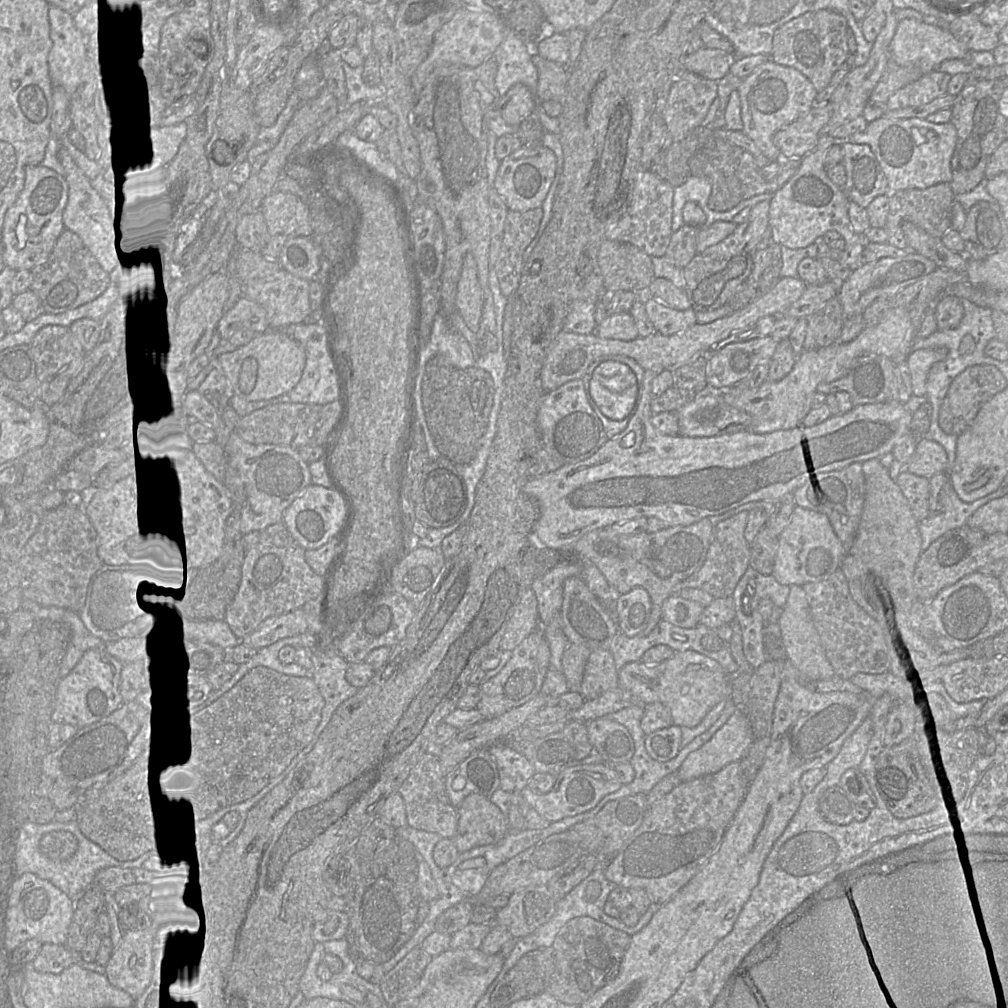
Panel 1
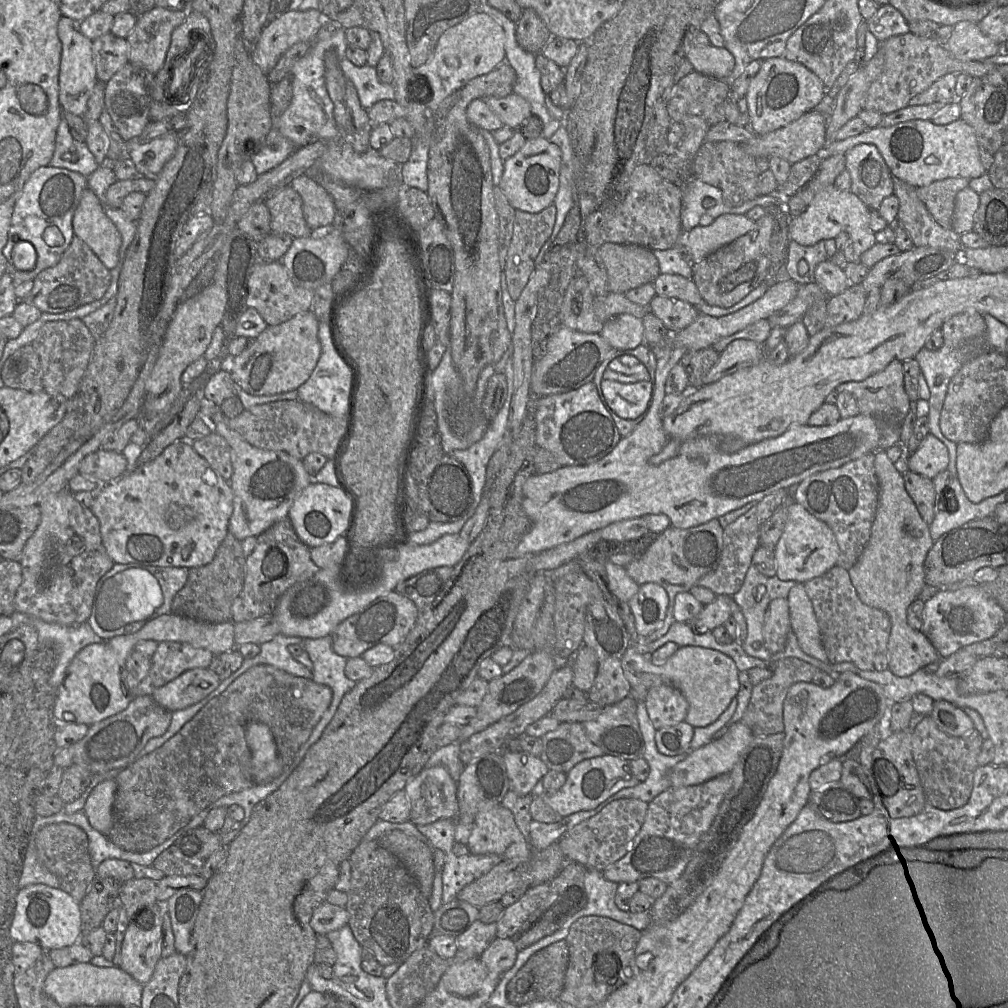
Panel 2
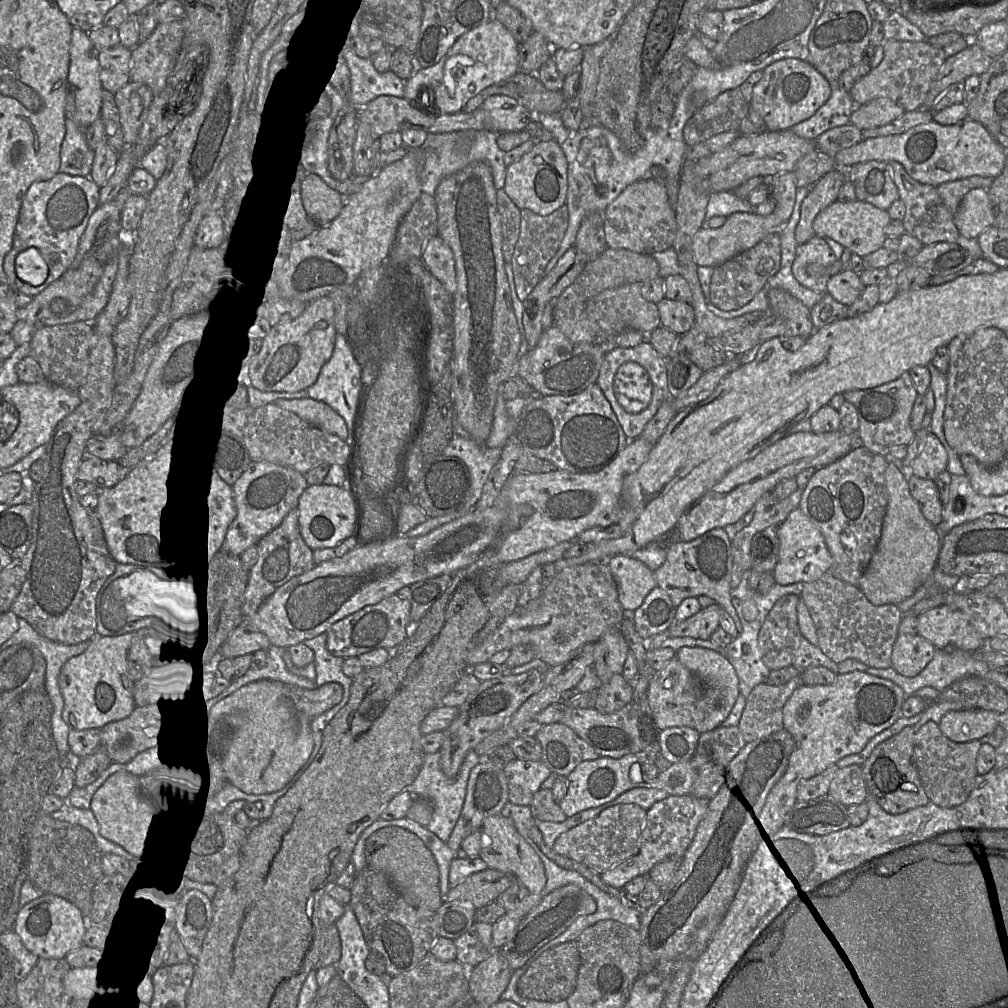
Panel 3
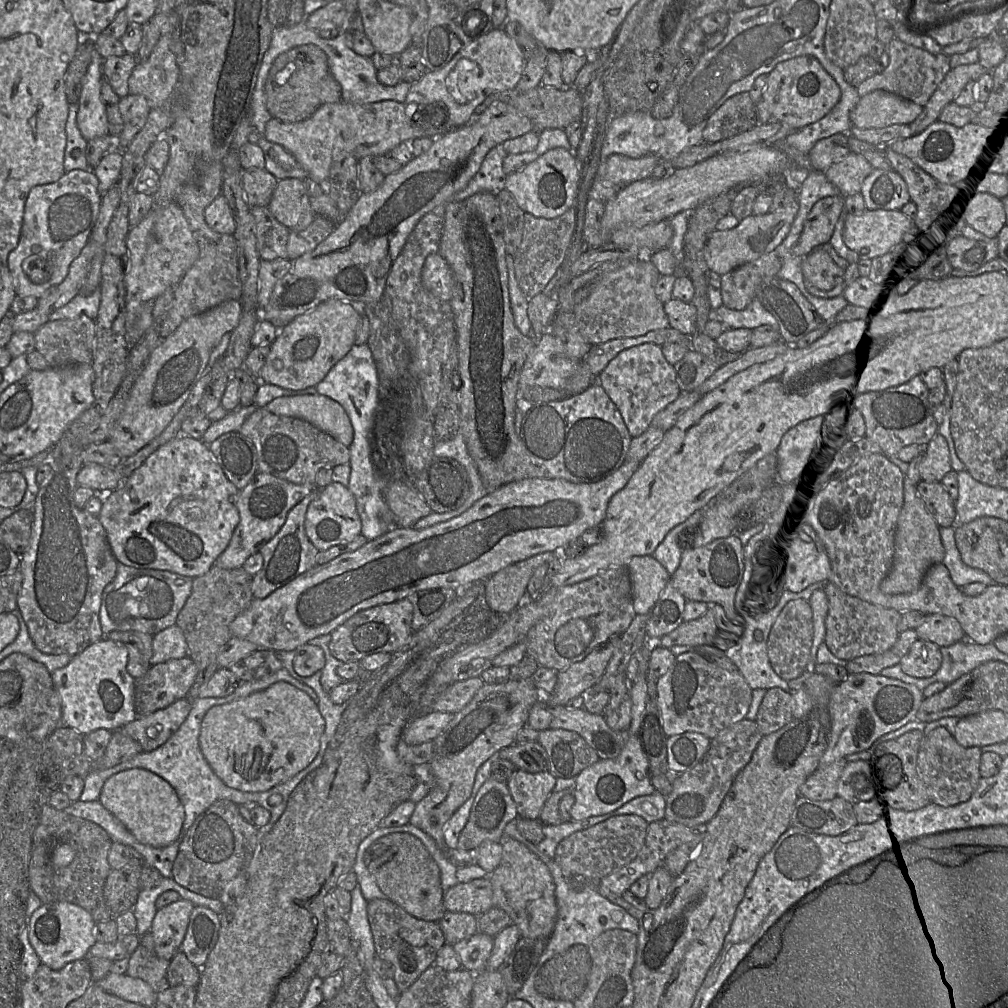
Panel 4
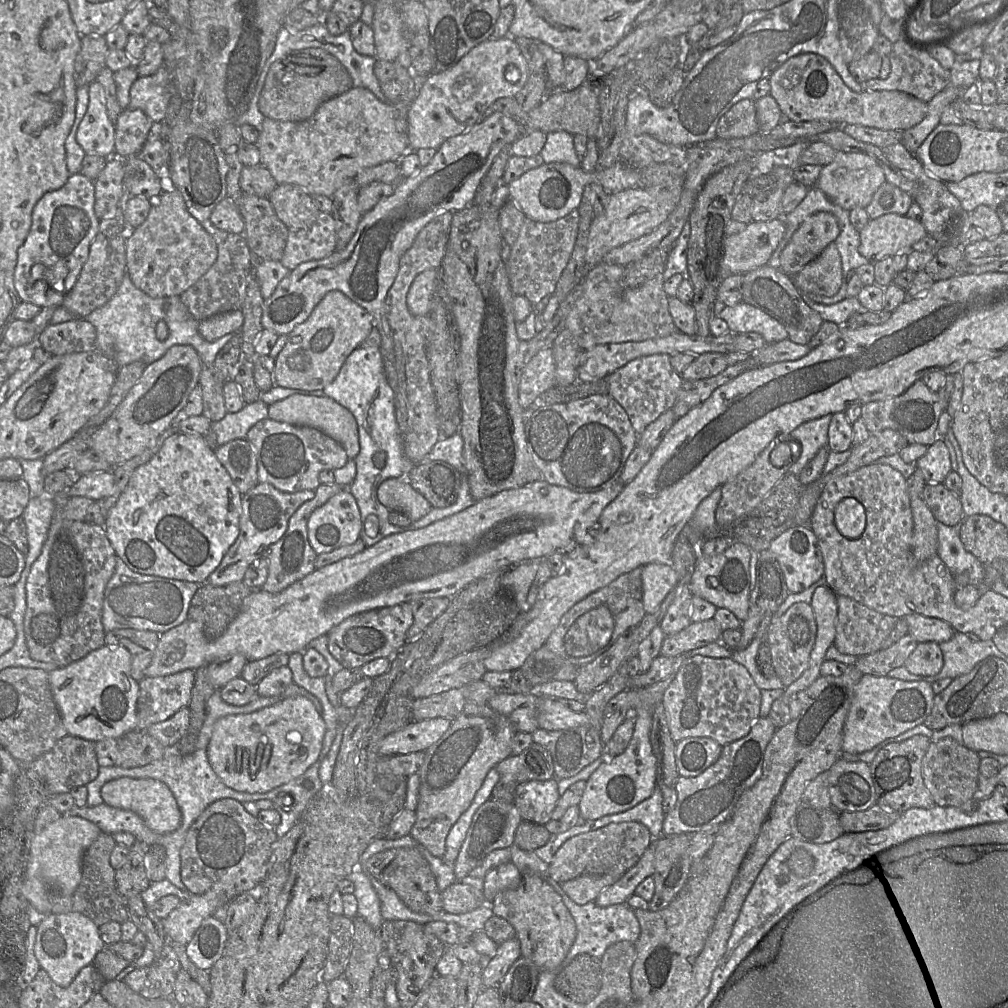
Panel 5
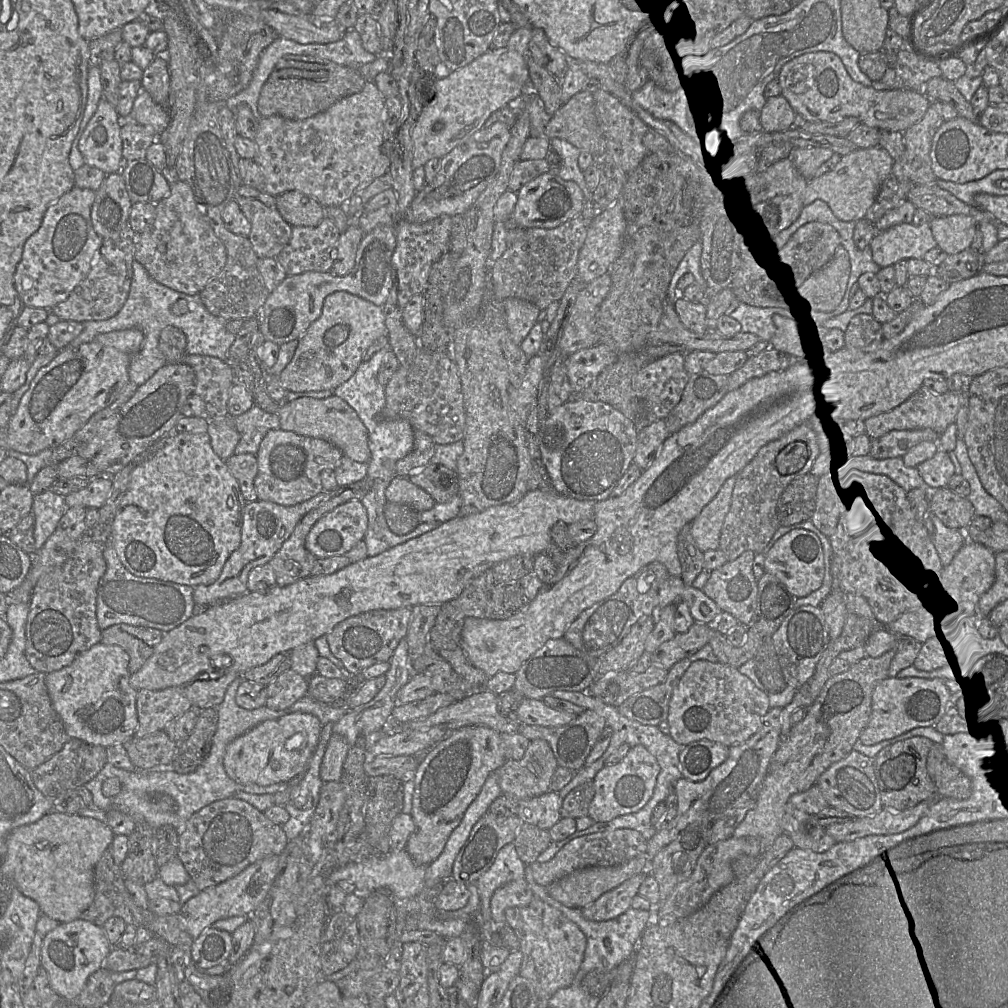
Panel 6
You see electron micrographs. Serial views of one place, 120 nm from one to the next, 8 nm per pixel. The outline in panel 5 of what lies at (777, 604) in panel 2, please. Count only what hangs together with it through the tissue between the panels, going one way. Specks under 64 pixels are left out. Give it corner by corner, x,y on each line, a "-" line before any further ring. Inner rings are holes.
793,604
782,616
773,619
766,633
776,677
787,688
806,670
817,634
815,615
810,604

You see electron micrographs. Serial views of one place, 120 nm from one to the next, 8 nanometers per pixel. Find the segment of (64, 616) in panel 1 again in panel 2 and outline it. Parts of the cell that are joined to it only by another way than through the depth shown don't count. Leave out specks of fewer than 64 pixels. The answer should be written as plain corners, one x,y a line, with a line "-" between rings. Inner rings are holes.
14,612
10,616
13,619
11,631
21,625
31,625
38,632
39,649
54,646
58,651
58,662
50,678
50,685
55,689
62,684
68,666
82,648
105,641
93,631
88,622
66,626
21,612

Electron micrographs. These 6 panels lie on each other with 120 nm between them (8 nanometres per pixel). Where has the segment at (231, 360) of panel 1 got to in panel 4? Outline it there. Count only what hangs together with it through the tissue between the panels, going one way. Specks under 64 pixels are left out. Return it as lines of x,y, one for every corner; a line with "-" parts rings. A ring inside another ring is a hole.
336,298
328,299
313,310
295,317
279,329
258,381
290,390
315,387
355,344
361,320
362,312
357,306

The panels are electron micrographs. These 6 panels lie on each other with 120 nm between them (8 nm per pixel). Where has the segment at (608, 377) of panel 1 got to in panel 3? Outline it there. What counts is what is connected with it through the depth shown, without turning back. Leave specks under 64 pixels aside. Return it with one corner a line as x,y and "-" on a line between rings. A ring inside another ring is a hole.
626,362
617,370
613,390
618,403
630,414
643,411
652,397
652,382
648,372
635,362

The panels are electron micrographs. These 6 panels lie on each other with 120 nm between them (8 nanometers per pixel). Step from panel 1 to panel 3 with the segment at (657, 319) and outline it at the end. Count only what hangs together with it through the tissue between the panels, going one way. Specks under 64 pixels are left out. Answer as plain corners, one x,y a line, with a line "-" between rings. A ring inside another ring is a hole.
663,298
657,303
657,308
661,326
678,336
684,335
694,326
695,313
690,303

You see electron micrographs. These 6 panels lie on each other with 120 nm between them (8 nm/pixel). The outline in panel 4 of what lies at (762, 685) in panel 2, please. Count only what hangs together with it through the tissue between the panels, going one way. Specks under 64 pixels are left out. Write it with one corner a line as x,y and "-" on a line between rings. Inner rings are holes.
780,688
767,689
755,719
760,733
763,736
771,734
792,719
791,692

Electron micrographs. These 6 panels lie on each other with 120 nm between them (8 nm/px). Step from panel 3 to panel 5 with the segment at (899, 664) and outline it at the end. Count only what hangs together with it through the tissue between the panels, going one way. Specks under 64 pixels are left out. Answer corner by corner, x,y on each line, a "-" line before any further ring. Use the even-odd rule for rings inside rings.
920,642
906,659
903,667
910,673
930,677
938,674
943,667
943,654
936,642

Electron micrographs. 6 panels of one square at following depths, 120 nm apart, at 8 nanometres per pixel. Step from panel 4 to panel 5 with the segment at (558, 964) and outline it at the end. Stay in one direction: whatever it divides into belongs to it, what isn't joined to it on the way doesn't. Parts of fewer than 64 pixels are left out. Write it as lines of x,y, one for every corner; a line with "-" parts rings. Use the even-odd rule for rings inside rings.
582,953
560,971
554,987
568,999
585,1005
598,995
602,979
601,960

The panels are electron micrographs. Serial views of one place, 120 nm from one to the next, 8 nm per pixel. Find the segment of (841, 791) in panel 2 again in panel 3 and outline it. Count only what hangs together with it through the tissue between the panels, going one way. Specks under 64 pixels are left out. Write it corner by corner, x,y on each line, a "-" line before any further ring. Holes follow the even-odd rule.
830,793
811,800
797,800
787,823
798,831
815,835
825,835
851,825
848,806

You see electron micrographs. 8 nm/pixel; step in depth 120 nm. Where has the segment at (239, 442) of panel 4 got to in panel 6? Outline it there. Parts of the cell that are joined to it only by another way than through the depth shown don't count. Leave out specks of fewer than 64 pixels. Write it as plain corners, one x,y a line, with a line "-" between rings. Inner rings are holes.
233,454
226,460
231,474
237,479
242,495
247,502
258,500
254,480
258,474
256,454

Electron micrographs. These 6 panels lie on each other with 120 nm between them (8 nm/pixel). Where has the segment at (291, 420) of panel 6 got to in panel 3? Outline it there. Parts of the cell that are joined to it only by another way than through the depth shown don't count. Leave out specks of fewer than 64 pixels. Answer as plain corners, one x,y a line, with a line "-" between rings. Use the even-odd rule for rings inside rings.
306,397
278,399
274,403
327,433
334,434
344,441
348,438
344,418
325,402

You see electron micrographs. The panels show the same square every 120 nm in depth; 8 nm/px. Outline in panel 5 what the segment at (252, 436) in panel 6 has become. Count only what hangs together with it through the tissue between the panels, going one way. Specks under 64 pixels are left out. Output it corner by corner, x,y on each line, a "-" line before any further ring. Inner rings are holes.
262,400
246,404
239,412
227,412
223,419
211,424
218,446
234,439
246,438
248,431
259,421
268,418
268,404

